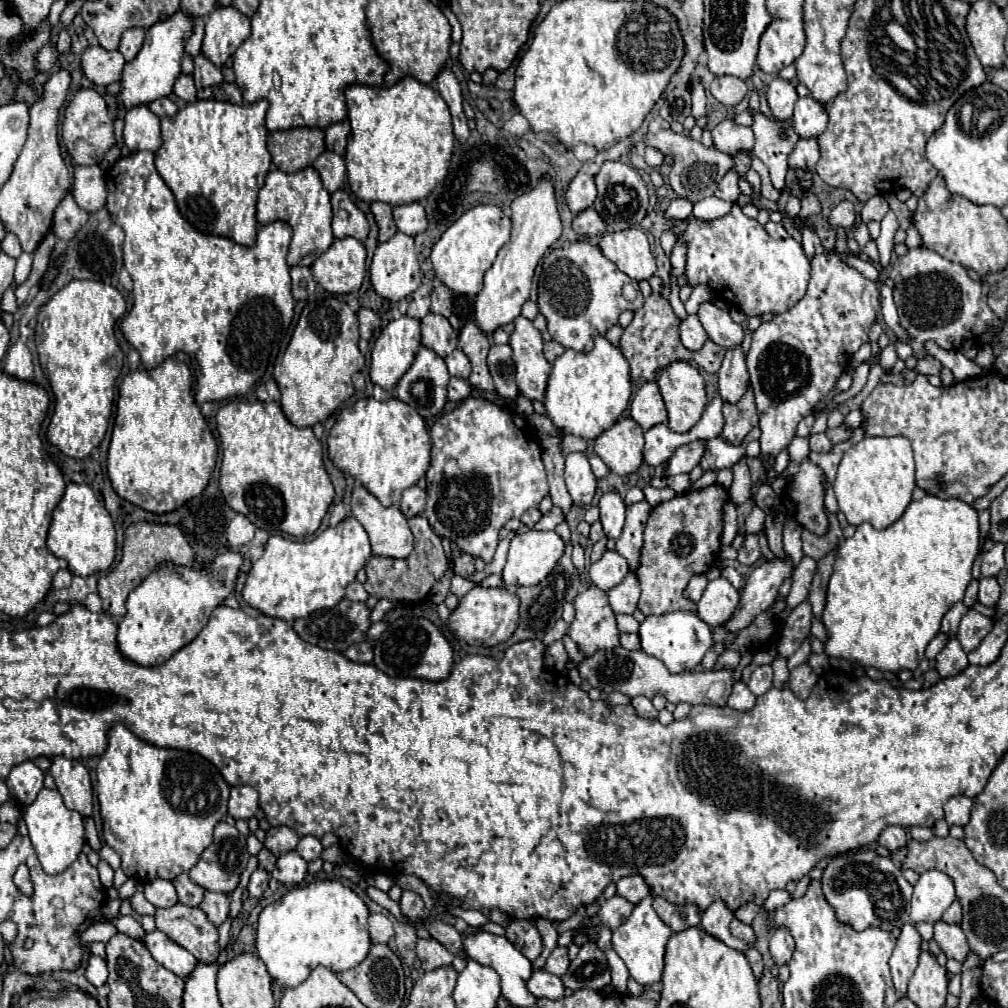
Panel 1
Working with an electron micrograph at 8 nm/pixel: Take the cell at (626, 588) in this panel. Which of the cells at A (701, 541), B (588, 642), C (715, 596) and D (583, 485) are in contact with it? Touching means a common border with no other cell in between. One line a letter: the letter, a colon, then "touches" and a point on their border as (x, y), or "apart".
A: touches (639, 588)
B: touches (610, 603)
C: apart
D: apart

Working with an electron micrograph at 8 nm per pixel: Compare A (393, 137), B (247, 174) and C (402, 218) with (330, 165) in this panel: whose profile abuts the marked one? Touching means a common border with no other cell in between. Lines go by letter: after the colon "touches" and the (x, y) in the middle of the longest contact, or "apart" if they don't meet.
A: touches (345, 169)
B: apart
C: apart

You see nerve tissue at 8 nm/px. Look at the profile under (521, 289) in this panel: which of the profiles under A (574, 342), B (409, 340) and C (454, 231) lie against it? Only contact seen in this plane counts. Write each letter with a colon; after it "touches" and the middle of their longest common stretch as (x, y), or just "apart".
A: touches (547, 251)
B: apart
C: touches (496, 253)

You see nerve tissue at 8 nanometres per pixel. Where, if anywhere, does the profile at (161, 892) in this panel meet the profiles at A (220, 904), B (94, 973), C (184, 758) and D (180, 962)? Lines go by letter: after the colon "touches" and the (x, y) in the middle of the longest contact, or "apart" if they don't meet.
A: apart
B: apart
C: touches (157, 878)
D: apart

